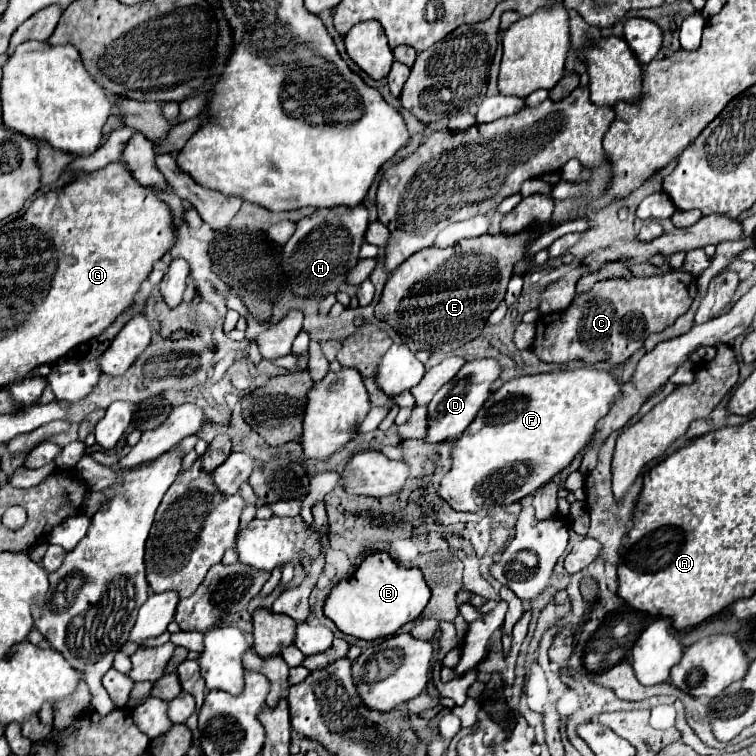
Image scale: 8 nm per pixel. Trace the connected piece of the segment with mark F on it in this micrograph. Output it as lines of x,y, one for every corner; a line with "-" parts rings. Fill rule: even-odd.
596,367
522,375
504,383
456,441
452,469
438,495
456,511
484,513
532,495
588,447
598,421
620,397
622,383

